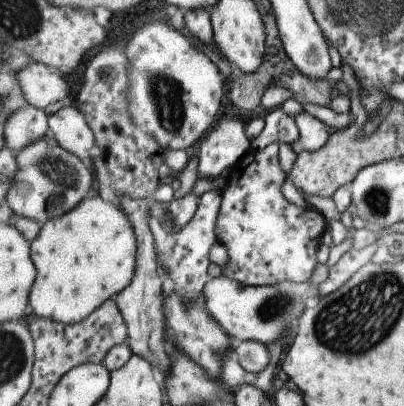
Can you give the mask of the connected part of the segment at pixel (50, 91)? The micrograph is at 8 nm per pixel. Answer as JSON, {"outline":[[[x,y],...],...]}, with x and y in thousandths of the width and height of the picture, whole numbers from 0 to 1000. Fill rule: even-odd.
{"outline":[[[77,153],[54,172],[40,177],[57,234],[77,261],[116,268],[136,249],[168,251],[171,214],[144,175],[124,163]]]}

